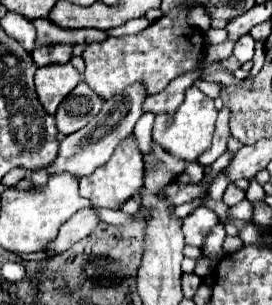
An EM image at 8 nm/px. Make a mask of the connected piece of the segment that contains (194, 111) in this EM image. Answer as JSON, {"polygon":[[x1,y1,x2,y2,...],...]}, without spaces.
{"polygon":[[196,86,186,90,186,98,180,104,180,108,174,112,172,122,166,122,166,114,158,114,154,120,154,132,152,132,152,140,158,142,164,150,168,150,170,154,186,160,186,162,194,162,202,152,206,152,210,148,212,142,212,134,214,134,214,122,216,122,216,108,214,108,214,100,210,100,206,94,202,94]]}

